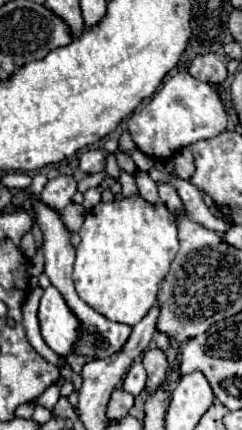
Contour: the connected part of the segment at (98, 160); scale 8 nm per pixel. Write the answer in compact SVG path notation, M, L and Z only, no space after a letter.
M88 150L80 156L80 168L86 174L96 174L106 168L106 152L102 150Z

